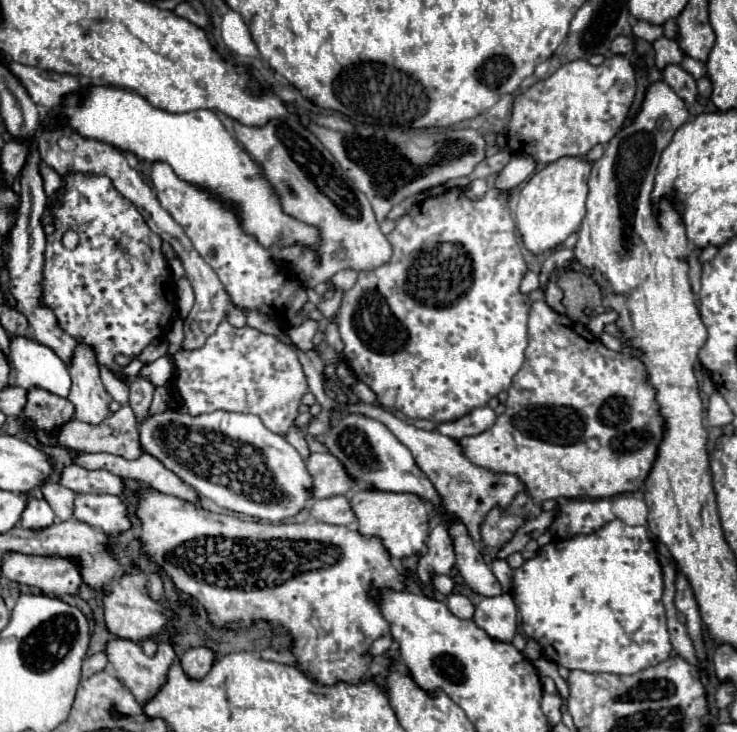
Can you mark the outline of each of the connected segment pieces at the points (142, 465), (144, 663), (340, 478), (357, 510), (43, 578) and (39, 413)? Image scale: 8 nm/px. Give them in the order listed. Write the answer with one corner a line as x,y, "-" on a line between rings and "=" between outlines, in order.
84,453
84,455
78,455
74,461
86,469
106,469
120,477
144,481
150,489
156,489
192,503
198,501
196,491
190,485
180,481
172,471
168,471
158,459
150,457
148,453
142,453
140,459
136,461
126,461
122,457
108,455
108,453
90,453
90,455
=
116,639
116,641
110,641
108,643
108,661
110,665
114,667
114,673
116,677
132,691
132,695
136,697
138,703
144,703
146,699
150,699
166,681
166,673
168,673
168,667
174,659
174,649
168,645
168,643
158,643
158,651
154,657
148,657
140,643
134,643
134,641
126,641
126,639
=
310,453
306,469
312,475
312,499
346,495
356,483
346,475
340,461
330,453
=
360,489
352,499
350,507
358,521
358,533
378,537
392,559
406,559
424,551
428,539
428,505
412,493
388,493
376,489
=
8,553
2,563
2,573
16,583
42,589
48,595
76,595
82,583
82,571
74,557
44,557
=
32,389
28,391
24,415
34,421
38,429
52,431
74,417
74,405
68,399
62,399
44,389

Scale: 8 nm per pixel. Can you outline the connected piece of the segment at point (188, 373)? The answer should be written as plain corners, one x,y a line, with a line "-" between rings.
228,321
220,323
218,331
202,349
180,349
174,355
174,361
174,385
184,399
180,411
190,415
210,413
216,409
252,413
278,435
284,435
294,425
300,399
308,391
306,375
290,345
284,345
276,337
264,335
252,327
236,329

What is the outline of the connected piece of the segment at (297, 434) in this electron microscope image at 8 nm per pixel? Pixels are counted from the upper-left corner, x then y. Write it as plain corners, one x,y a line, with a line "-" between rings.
292,427
284,437
286,437
286,441
288,441
302,457
308,457
308,453
310,453
310,451
308,451
308,445
306,445
306,441
304,441
304,433
302,433
298,427

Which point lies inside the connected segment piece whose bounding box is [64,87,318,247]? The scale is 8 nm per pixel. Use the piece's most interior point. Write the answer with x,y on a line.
196,145

